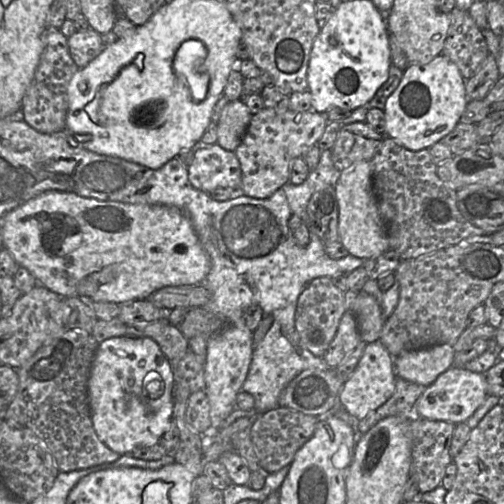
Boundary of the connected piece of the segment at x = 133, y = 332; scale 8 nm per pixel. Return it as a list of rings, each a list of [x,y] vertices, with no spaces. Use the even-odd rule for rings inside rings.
[[[166,318],[153,322],[140,322],[128,325],[127,336],[149,337],[158,343],[163,354],[170,362],[180,360],[188,349],[188,341],[181,331]]]

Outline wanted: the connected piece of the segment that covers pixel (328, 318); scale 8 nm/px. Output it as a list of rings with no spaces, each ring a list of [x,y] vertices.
[[[329,277],[313,279],[299,295],[295,312],[295,327],[303,347],[313,355],[323,357],[344,313],[344,292],[339,290]]]

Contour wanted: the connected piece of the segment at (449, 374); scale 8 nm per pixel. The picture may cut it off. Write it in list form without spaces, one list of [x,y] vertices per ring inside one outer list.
[[[452,366],[426,387],[415,403],[414,414],[415,417],[458,424],[466,422],[484,403],[487,396],[486,374]]]

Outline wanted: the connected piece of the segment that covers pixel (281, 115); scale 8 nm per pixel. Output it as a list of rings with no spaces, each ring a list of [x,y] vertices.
[[[264,107],[252,115],[240,144],[233,151],[239,160],[242,172],[239,192],[252,198],[265,199],[282,188],[289,181],[292,160],[301,157],[317,143],[327,124],[325,116],[313,110],[277,111]]]

